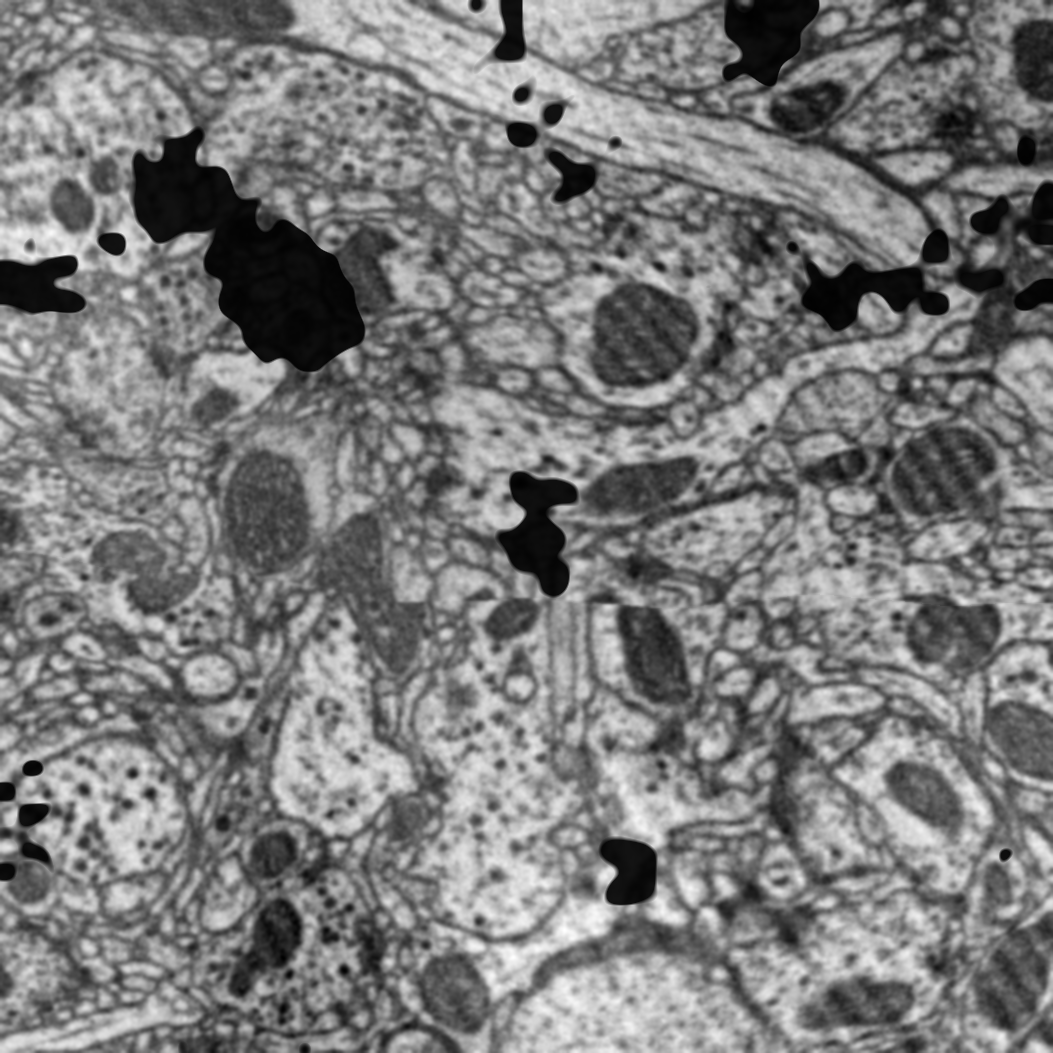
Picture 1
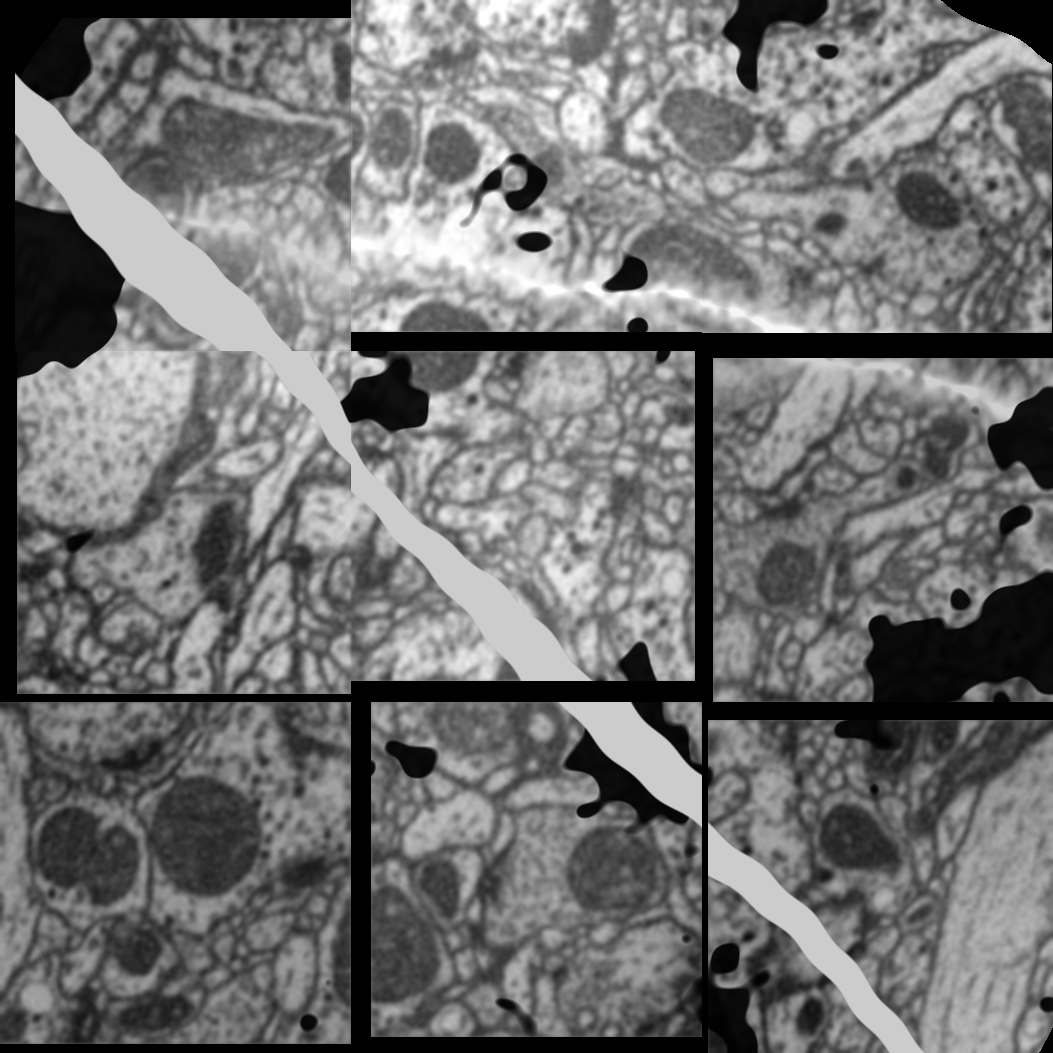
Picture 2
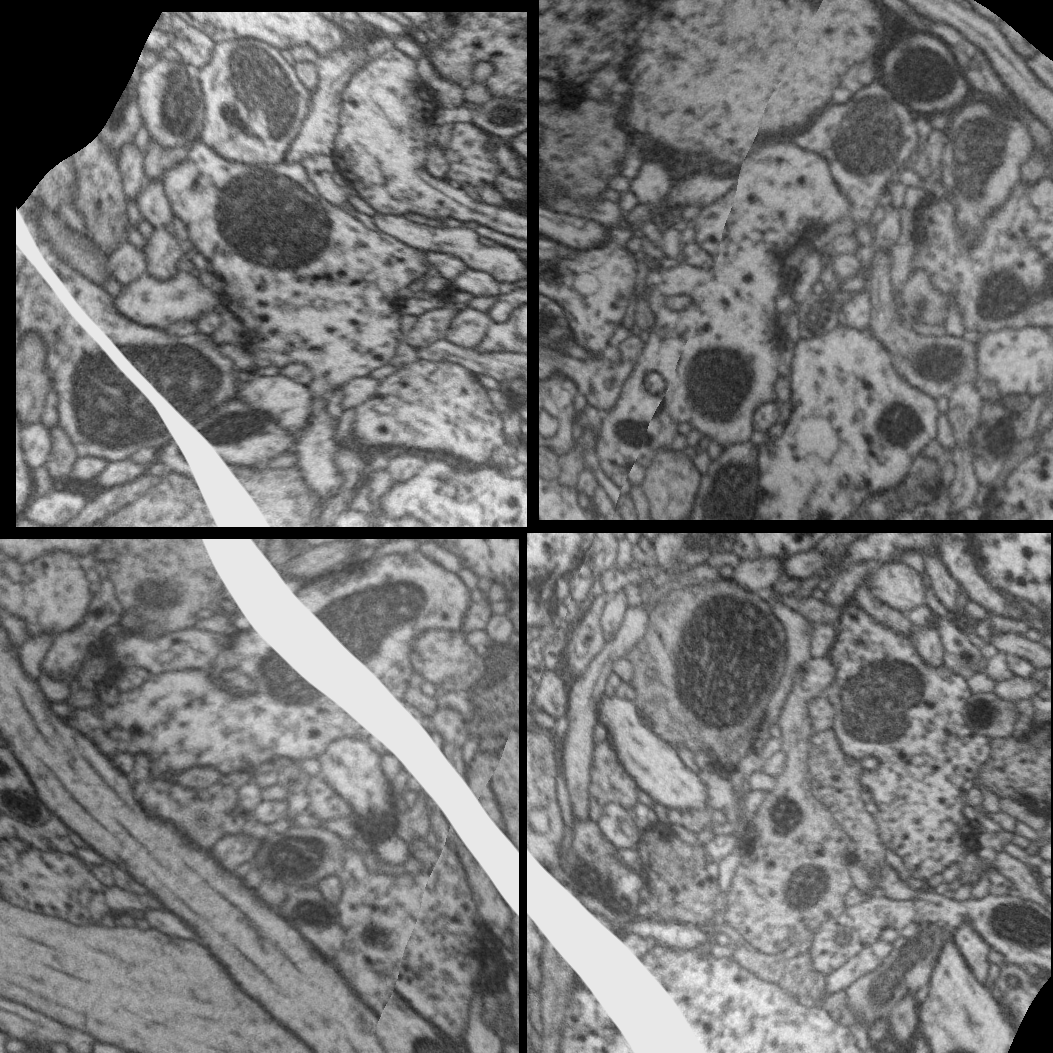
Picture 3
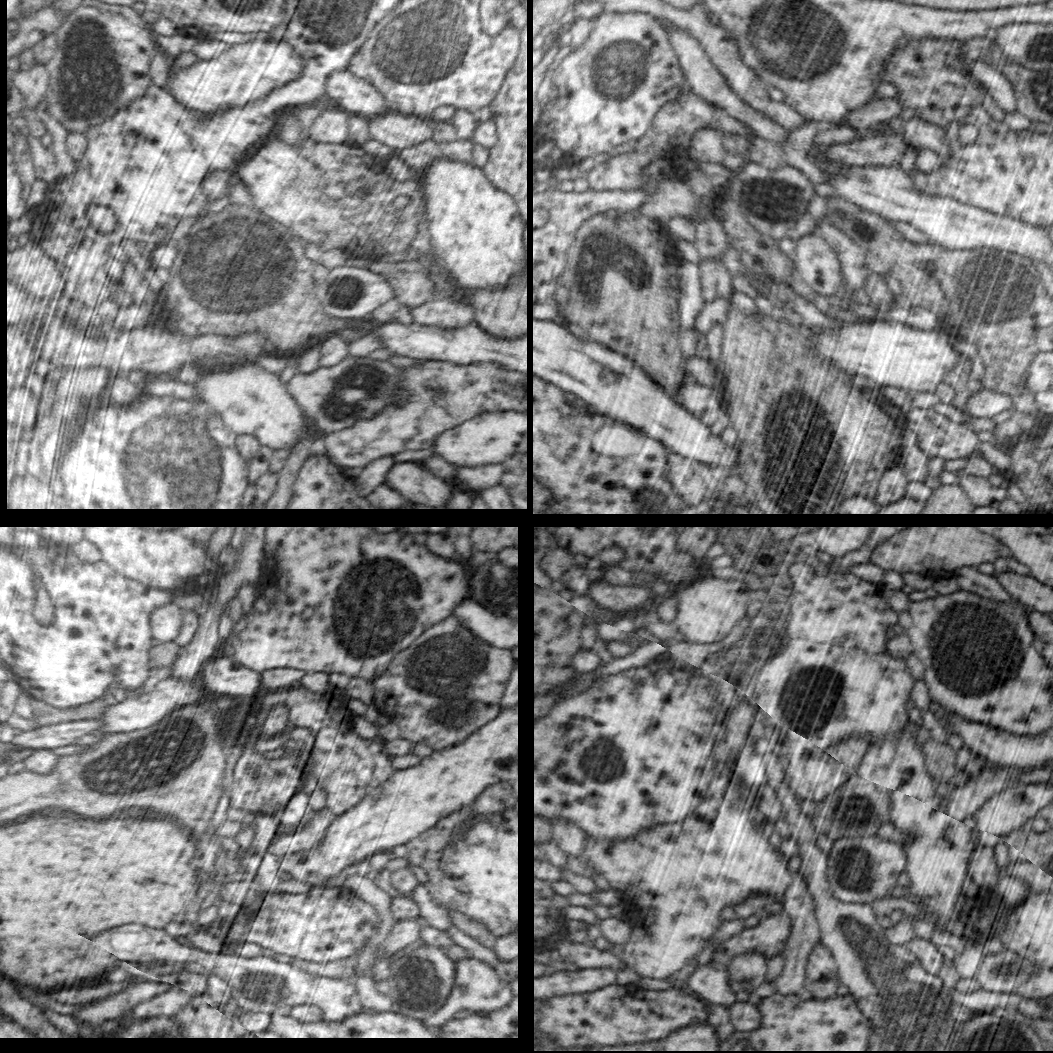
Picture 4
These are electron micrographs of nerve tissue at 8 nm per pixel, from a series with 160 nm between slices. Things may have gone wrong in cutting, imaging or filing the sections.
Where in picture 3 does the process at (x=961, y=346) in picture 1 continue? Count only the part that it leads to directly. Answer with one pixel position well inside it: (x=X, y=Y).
(x=57, y=507)

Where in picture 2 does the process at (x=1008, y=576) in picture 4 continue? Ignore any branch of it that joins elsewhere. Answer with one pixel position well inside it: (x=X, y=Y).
(x=418, y=457)

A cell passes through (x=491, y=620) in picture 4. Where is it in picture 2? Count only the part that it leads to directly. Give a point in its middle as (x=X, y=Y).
(x=78, y=966)

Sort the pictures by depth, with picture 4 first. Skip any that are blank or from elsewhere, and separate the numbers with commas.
4, 2, 3, 1

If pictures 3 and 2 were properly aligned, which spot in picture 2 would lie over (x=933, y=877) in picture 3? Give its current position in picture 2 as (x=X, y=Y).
(x=911, y=62)

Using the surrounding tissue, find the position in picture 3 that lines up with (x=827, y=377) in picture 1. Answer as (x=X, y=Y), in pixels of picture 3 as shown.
(x=158, y=545)

